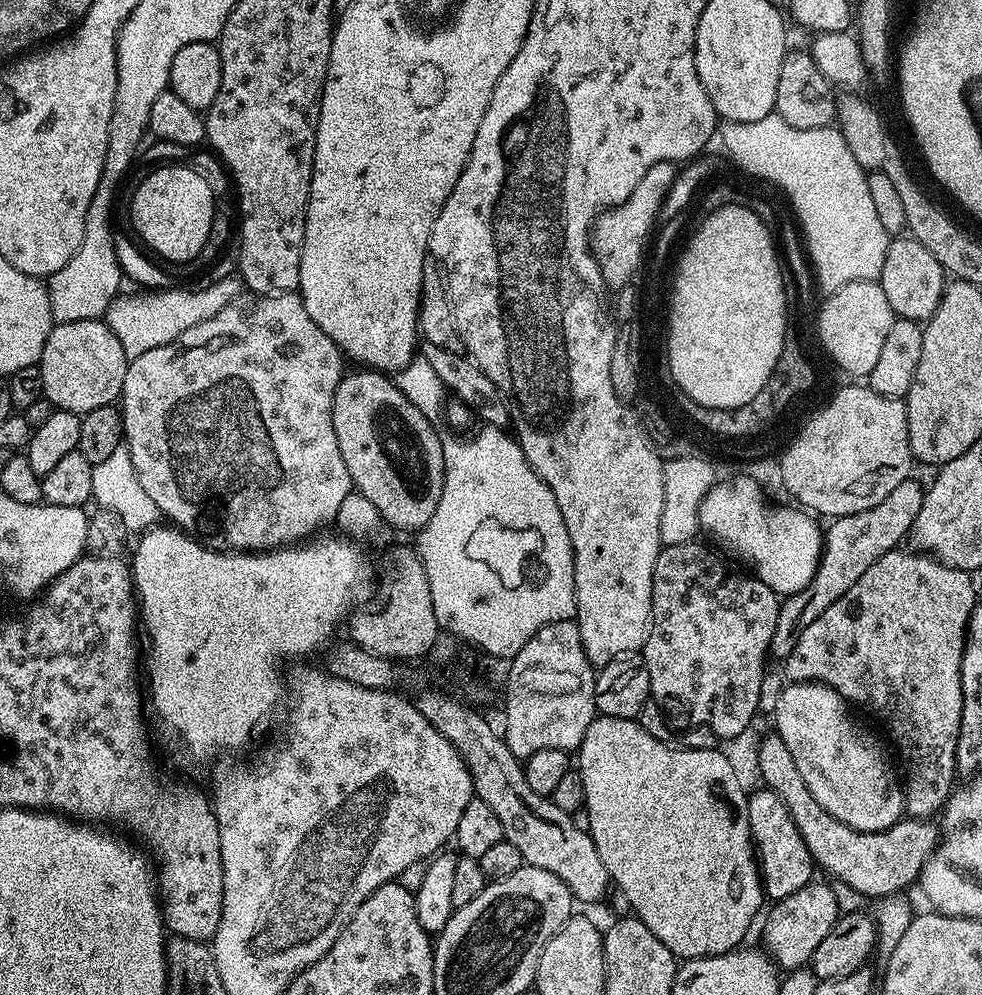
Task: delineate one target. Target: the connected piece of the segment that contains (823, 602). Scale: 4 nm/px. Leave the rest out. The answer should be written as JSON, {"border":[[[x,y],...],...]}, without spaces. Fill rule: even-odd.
{"border":[[[909,478],[898,482],[878,506],[870,506],[870,510],[862,510],[858,514],[846,514],[835,517],[832,524],[824,532],[824,553],[820,556],[820,565],[814,574],[814,578],[801,592],[795,592],[792,596],[783,597],[778,614],[778,622],[774,626],[774,638],[770,649],[773,657],[777,656],[780,662],[788,659],[802,630],[826,610],[826,606],[834,606],[878,558],[882,558],[890,551],[899,549],[900,544],[911,533],[914,522],[918,518],[918,510],[922,510],[925,485],[919,484],[915,478]]]}

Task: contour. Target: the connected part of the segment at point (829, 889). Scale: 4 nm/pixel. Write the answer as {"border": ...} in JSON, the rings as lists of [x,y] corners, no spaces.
{"border":[[[813,882],[802,886],[798,894],[790,894],[790,898],[775,901],[767,909],[764,920],[764,944],[769,956],[772,957],[777,969],[803,969],[809,963],[822,943],[822,938],[830,934],[836,921],[840,919],[840,903],[836,897],[836,888],[831,883]]]}

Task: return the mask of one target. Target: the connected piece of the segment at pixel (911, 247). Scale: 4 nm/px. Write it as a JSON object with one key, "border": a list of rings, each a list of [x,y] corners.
{"border":[[[904,234],[889,243],[886,262],[882,262],[878,283],[899,319],[927,322],[934,314],[934,310],[938,310],[938,304],[942,302],[946,273],[938,258],[934,258],[934,254],[930,254],[930,250],[922,246],[922,242]]]}

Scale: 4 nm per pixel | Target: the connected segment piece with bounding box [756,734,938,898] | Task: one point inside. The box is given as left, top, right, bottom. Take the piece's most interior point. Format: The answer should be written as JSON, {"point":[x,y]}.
{"point":[878,864]}

